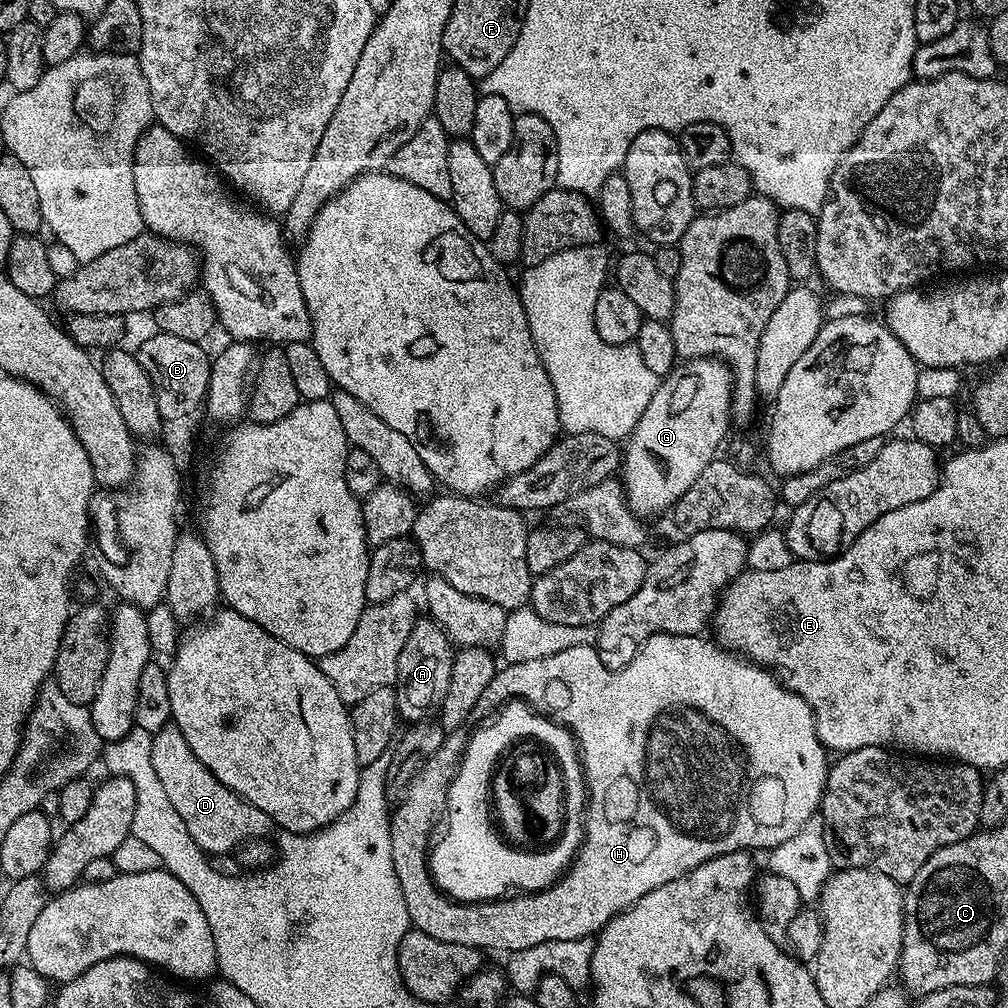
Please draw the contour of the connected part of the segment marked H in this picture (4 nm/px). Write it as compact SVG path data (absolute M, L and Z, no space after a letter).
M663 634L651 636L644 643L643 649L636 653L636 658L629 662L627 668L604 667L597 653L590 650L589 645L583 644L582 646L570 646L570 650L566 650L562 654L550 654L548 660L518 662L514 666L504 666L499 669L498 675L492 679L492 684L486 686L482 698L478 698L475 715L477 717L491 717L494 710L501 707L502 702L530 702L531 707L538 710L542 716L549 717L557 724L564 725L572 733L579 747L584 778L587 780L584 840L581 842L580 851L573 860L571 867L551 887L467 906L461 906L455 900L446 898L437 889L436 883L429 873L430 839L428 840L428 828L435 826L436 812L443 813L445 811L445 796L447 796L448 788L455 778L456 769L463 758L464 748L467 746L469 739L469 733L464 730L447 733L442 746L438 746L436 755L428 759L428 763L412 779L410 787L403 793L402 801L404 800L404 804L398 805L397 808L395 805L394 819L390 824L392 829L392 853L396 859L398 886L402 886L404 891L406 910L412 916L412 928L415 931L428 932L430 938L438 938L446 942L454 942L458 946L470 946L481 950L487 950L487 948L515 950L526 946L538 946L540 940L582 938L589 934L599 933L600 929L609 924L620 911L629 908L635 900L642 898L645 892L654 890L659 884L674 882L676 876L686 874L694 866L702 866L702 862L706 862L723 852L747 852L757 850L756 848L764 848L763 850L777 848L782 842L794 838L794 834L798 834L798 830L802 830L802 826L806 826L806 822L813 819L814 813L820 806L820 797L824 795L824 787L830 767L830 756L822 747L818 738L810 706L797 692L785 687L769 669L757 666L731 650L725 650L715 642L707 644L703 640L704 638L700 634L695 636L665 636Z

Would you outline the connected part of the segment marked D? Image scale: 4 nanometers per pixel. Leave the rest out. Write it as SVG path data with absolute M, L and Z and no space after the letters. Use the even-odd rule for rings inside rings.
M169 726L158 730L152 737L152 749L150 758L154 762L154 774L162 781L162 787L166 789L166 798L178 810L182 822L186 822L186 830L190 838L206 854L217 856L223 852L235 853L239 844L247 840L265 839L268 831L273 831L272 820L258 806L250 806L234 790L222 786L202 762L194 755L194 750L182 738L182 734L175 726Z

